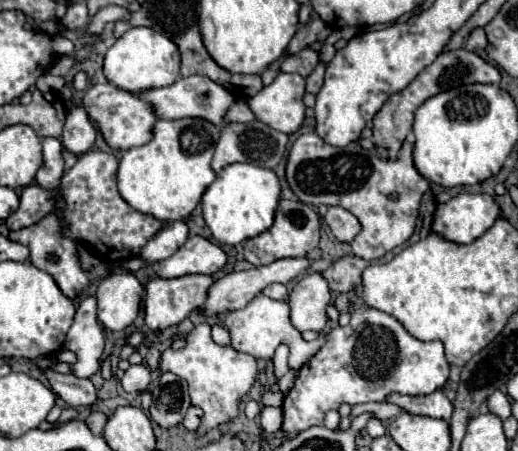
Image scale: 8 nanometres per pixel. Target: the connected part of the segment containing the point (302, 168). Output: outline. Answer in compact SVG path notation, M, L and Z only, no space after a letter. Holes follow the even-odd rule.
M304 133L290 149L286 179L294 195L306 205L340 205L356 215L362 223L362 231L352 241L354 255L362 259L380 259L412 237L420 199L430 191L430 183L414 167L412 151L412 133L406 137L396 161L380 159L378 151L366 151L360 143L332 147L316 133ZM390 193L398 193L398 197L388 199Z

